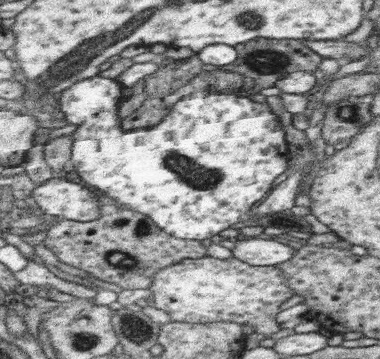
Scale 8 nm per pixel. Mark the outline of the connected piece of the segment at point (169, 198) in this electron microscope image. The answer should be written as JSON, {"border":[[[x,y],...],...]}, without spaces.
{"border":[[[99,74],[90,79],[83,79],[81,82],[74,83],[72,87],[65,89],[57,98],[59,110],[63,113],[68,123],[77,125],[75,131],[71,134],[74,139],[72,143],[72,157],[70,160],[73,164],[74,171],[78,175],[81,183],[86,186],[91,185],[99,189],[108,197],[120,203],[123,208],[131,209],[140,214],[150,217],[156,226],[160,227],[165,233],[176,238],[184,240],[204,241],[210,239],[214,235],[220,235],[225,229],[234,227],[236,223],[243,221],[250,214],[250,209],[254,207],[254,203],[264,200],[264,197],[272,191],[276,179],[288,169],[291,155],[288,149],[287,131],[281,122],[278,114],[275,114],[273,107],[268,103],[257,103],[248,99],[248,96],[242,97],[234,94],[226,94],[224,92],[210,93],[210,91],[198,91],[196,93],[186,95],[176,105],[164,119],[162,123],[154,125],[154,127],[146,127],[140,129],[132,129],[124,131],[122,129],[122,117],[118,117],[118,109],[120,109],[122,96],[122,84],[114,79],[101,77]]]}

